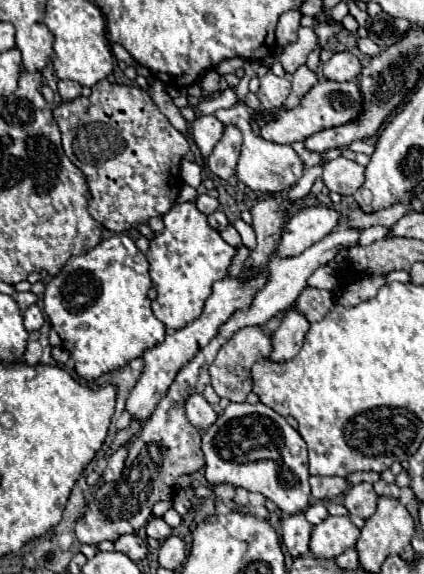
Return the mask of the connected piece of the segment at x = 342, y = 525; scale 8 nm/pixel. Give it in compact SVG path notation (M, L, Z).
M328 516L324 522L314 526L310 538L310 552L316 558L336 558L348 548L354 548L360 530L348 516Z

